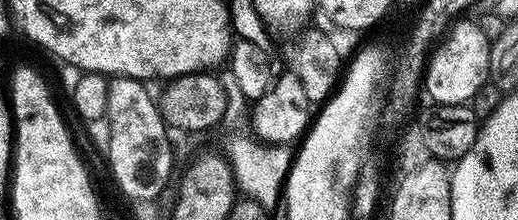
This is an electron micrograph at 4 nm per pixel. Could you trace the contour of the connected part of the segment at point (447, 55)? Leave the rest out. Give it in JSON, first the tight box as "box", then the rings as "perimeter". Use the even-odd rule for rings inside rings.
{"box":[424,19,491,105],"perimeter":[[[459,19],[430,53],[424,73],[424,92],[434,99],[431,101],[435,105],[470,104],[473,96],[490,80],[491,37],[486,37],[480,25],[466,19]]]}

